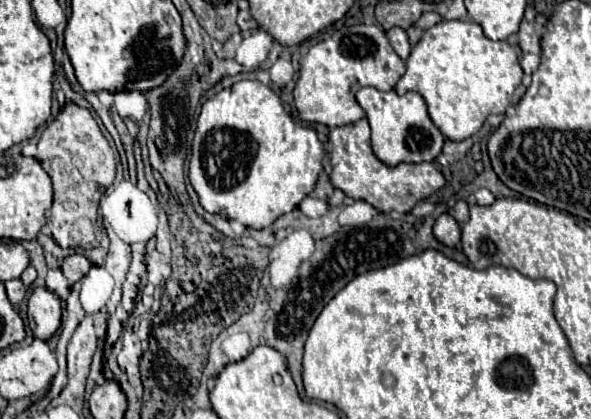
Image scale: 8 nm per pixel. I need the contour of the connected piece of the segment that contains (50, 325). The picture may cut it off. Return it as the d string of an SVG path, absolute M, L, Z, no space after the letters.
M49 288L33 290L27 306L27 318L35 338L49 340L53 336L53 332L61 324L61 310L61 298L53 294Z

